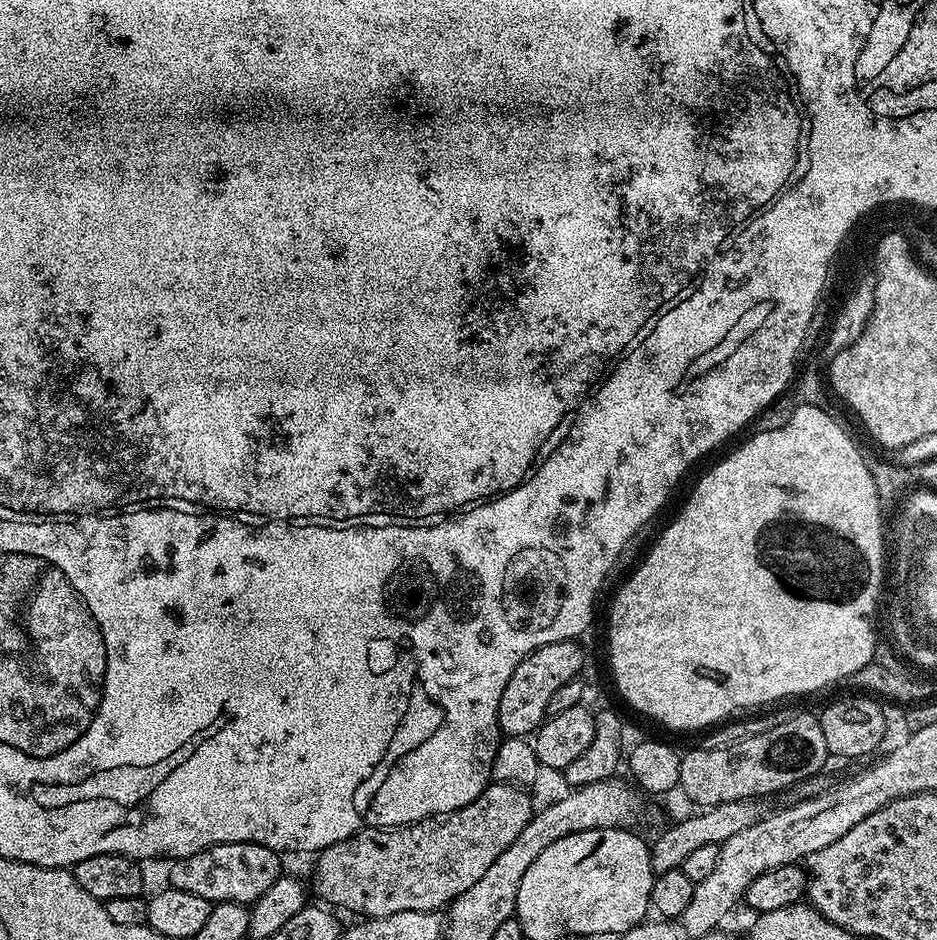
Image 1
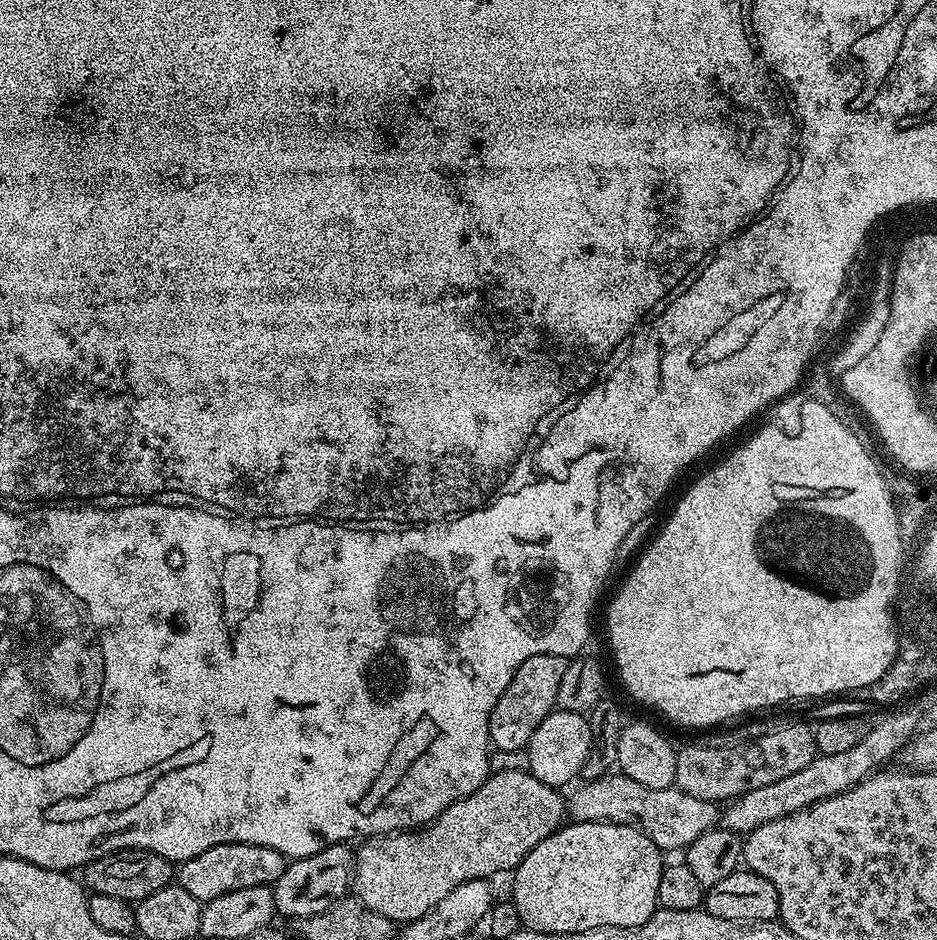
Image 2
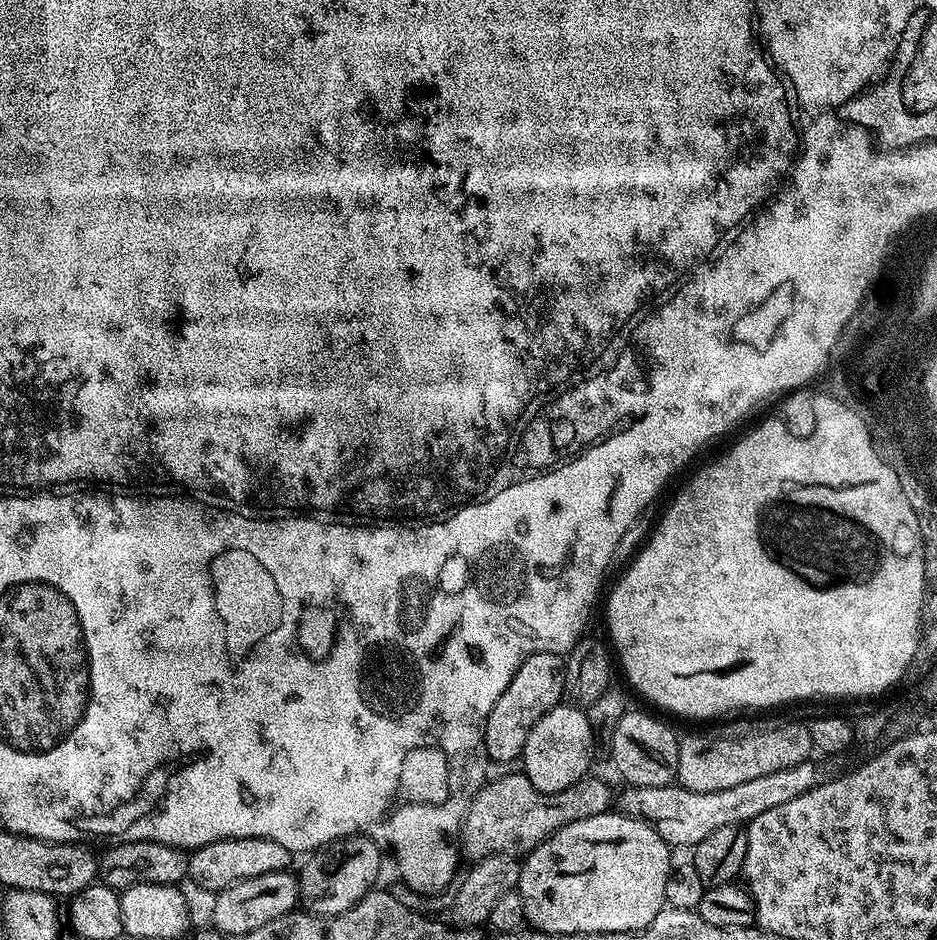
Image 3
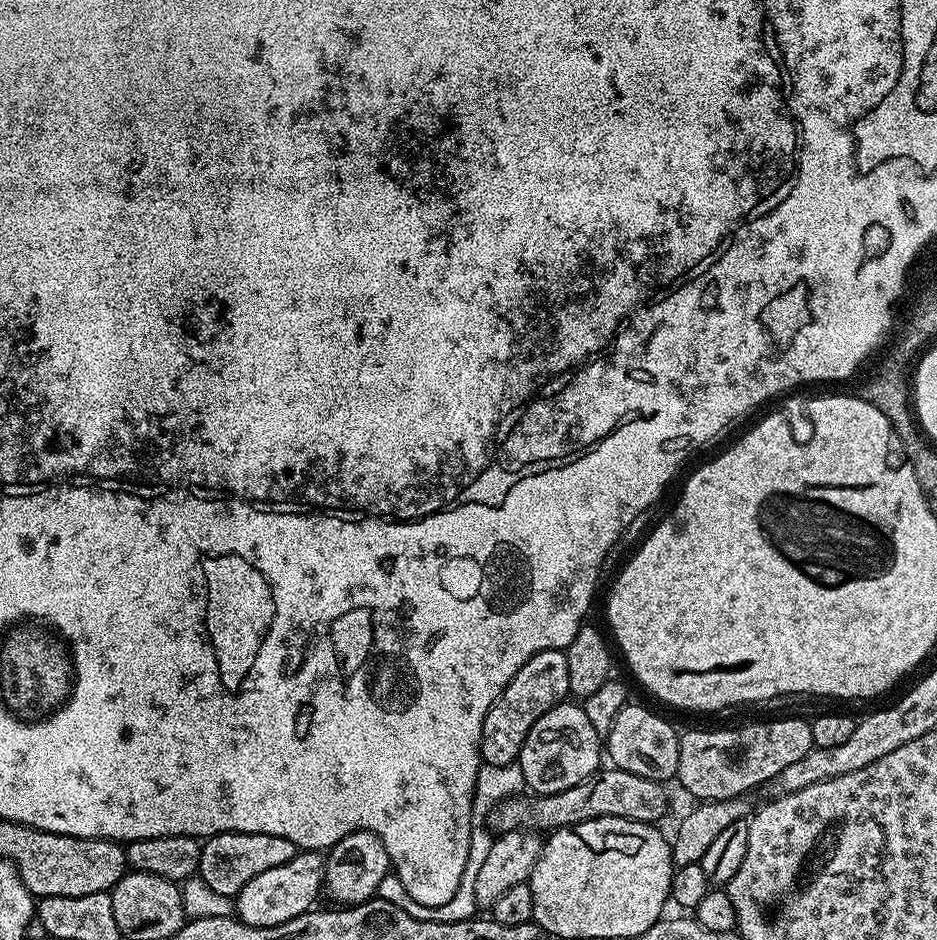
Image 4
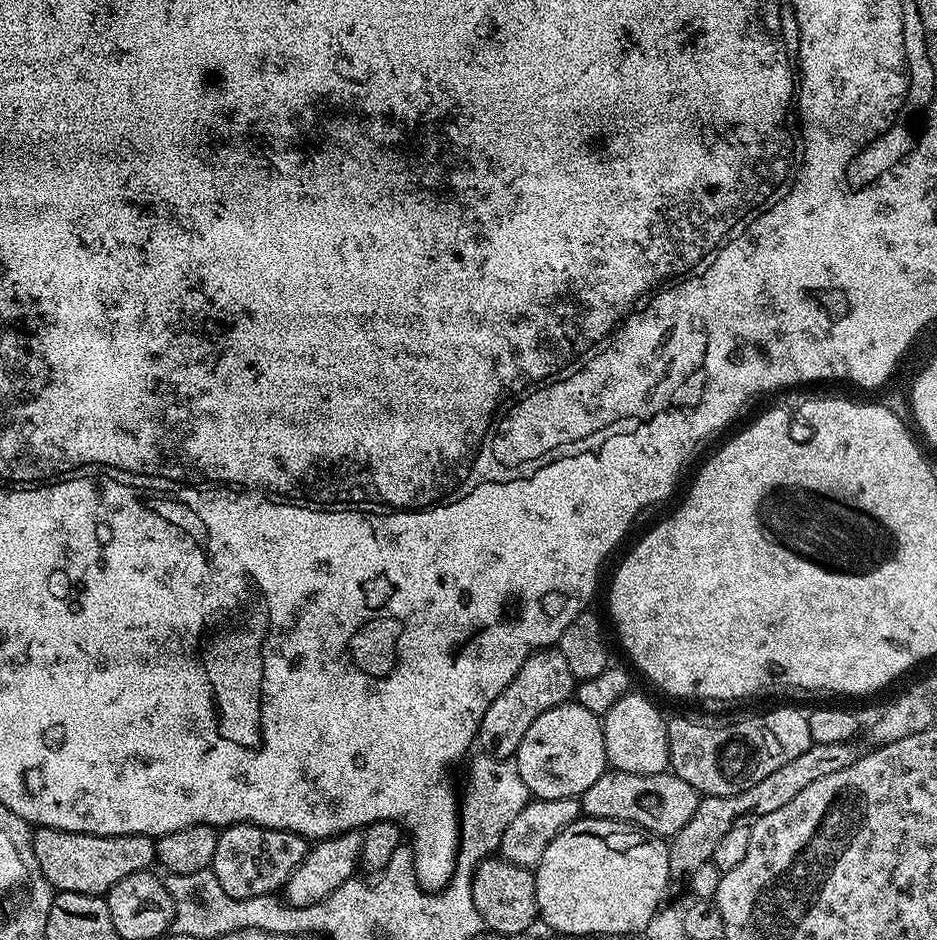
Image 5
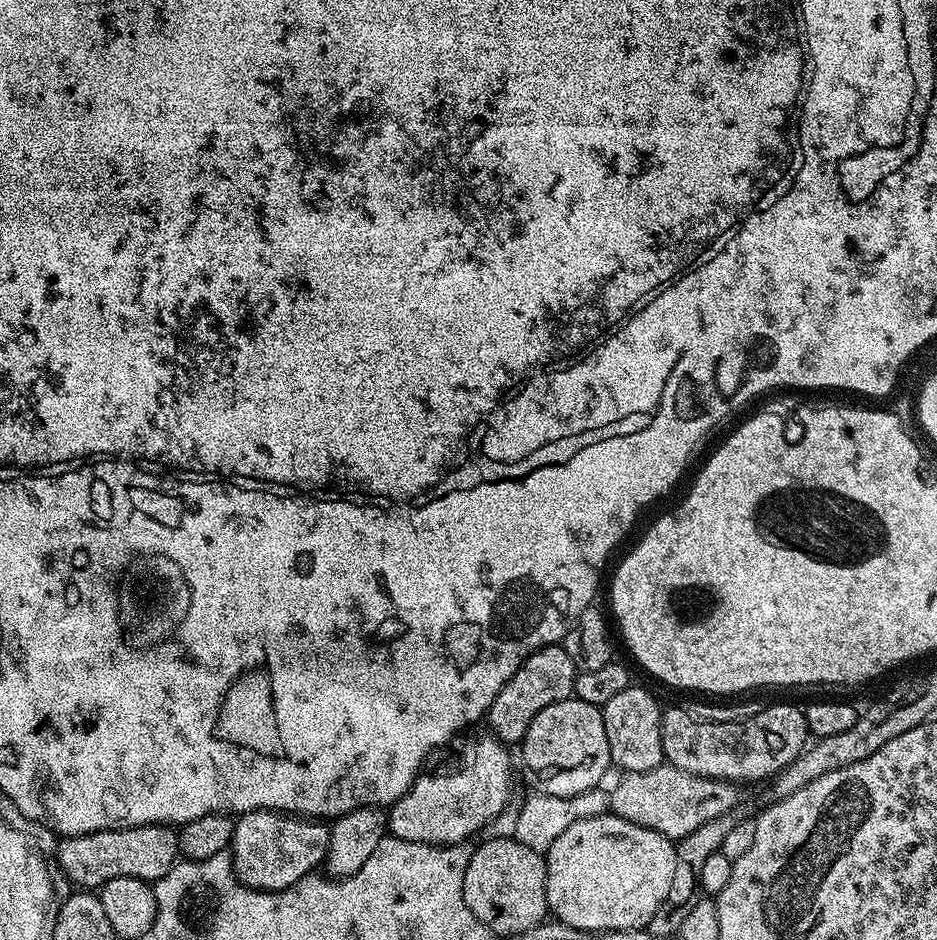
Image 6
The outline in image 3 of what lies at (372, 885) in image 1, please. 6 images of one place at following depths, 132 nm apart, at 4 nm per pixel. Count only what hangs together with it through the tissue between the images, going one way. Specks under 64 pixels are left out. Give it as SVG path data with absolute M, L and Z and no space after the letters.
M515 772L514 774L510 774L509 776L499 776L496 780L488 780L485 783L484 787L478 790L478 794L475 798L470 802L470 806L468 807L468 812L464 815L464 825L460 828L460 838L459 845L462 849L463 855L465 857L469 856L469 861L479 862L481 860L485 860L487 856L510 856L513 858L523 858L528 855L528 853L532 852L536 849L541 842L545 840L550 834L554 834L561 828L562 826L566 826L570 822L582 822L582 818L594 818L598 814L602 814L603 812L609 811L611 802L614 800L614 792L612 796L612 792L607 788L606 785L603 784L600 780L595 780L595 775L589 774L584 777L584 779L579 780L578 782L574 782L574 786L566 786L566 790L562 790L561 792L540 792L535 786L530 782L530 778L526 775L521 774L520 772Z

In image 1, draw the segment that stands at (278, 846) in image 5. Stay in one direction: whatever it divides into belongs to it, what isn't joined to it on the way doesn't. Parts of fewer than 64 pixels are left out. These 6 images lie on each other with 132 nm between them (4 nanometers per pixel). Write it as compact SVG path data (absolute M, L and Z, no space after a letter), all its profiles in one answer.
M216 844L198 854L173 859L168 868L167 883L178 890L190 890L198 898L213 902L234 902L251 906L255 904L282 875L281 853L261 844Z

